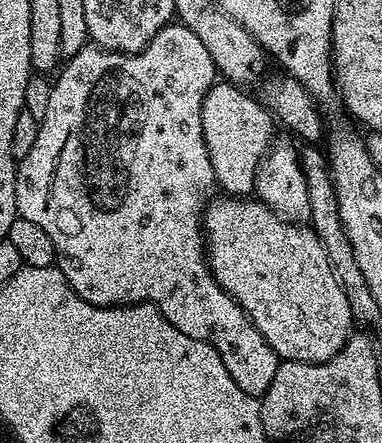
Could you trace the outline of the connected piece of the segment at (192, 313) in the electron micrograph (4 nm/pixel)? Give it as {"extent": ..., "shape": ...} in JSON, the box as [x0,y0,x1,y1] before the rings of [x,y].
{"extent":[16,24,279,399],"shape":[[[170,24],[161,29],[139,54],[123,54],[119,51],[101,49],[94,44],[87,44],[71,59],[60,67],[51,88],[51,100],[47,104],[47,112],[39,120],[39,136],[27,156],[18,161],[16,172],[16,208],[18,217],[39,225],[52,240],[56,250],[56,265],[64,274],[68,284],[81,299],[96,306],[124,306],[147,302],[154,306],[168,322],[175,324],[183,336],[191,336],[191,340],[203,340],[211,344],[219,352],[227,372],[231,372],[231,380],[243,388],[252,398],[260,399],[262,394],[271,388],[271,380],[275,380],[275,372],[279,365],[277,353],[263,340],[259,328],[251,324],[249,317],[239,308],[239,304],[225,289],[217,283],[209,271],[207,251],[203,237],[203,215],[207,203],[215,190],[211,156],[207,156],[207,144],[203,140],[203,100],[213,86],[219,71],[211,60],[211,52],[203,48],[199,36],[191,32],[191,28],[180,24]]]}

